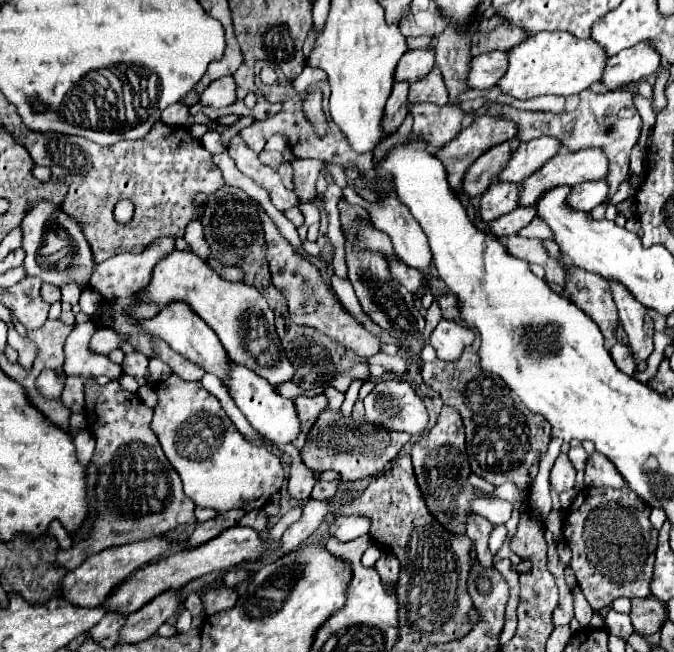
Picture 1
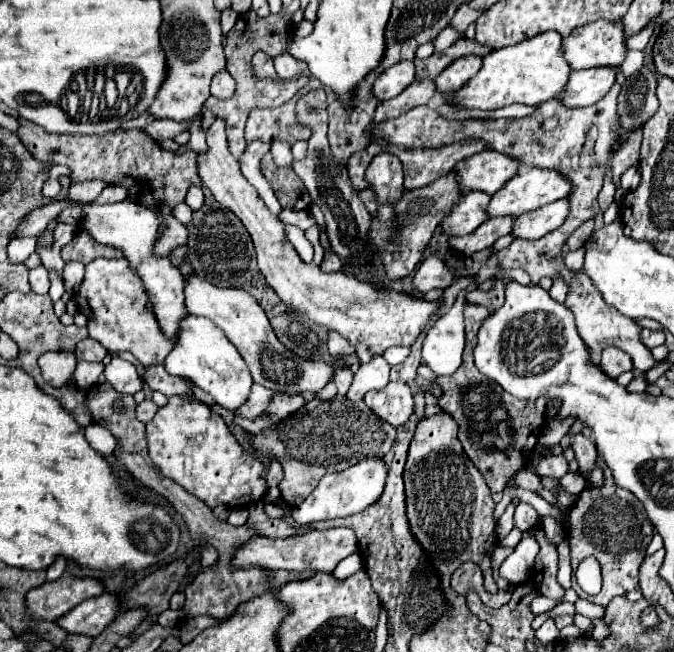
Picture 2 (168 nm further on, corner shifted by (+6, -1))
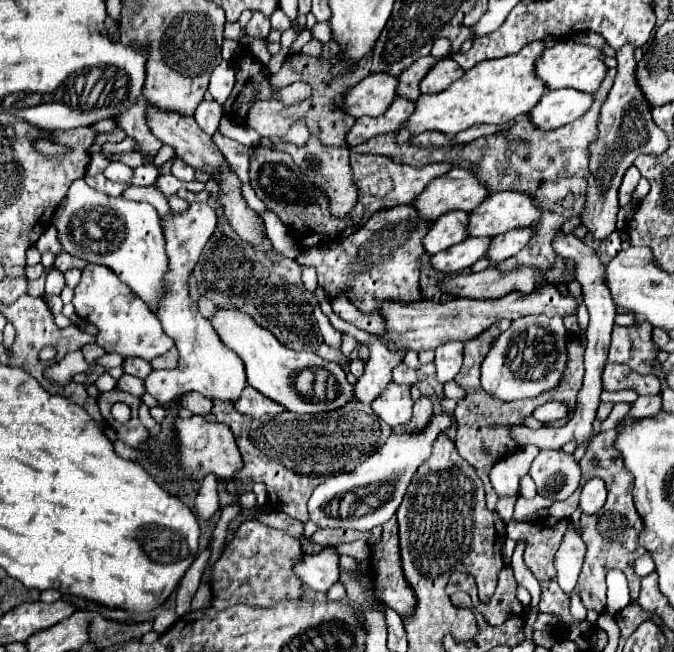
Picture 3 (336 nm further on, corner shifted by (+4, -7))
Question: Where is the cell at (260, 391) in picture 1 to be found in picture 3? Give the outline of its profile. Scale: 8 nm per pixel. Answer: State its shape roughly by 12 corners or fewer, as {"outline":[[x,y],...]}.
{"outline":[[208,203],[162,219],[168,293],[154,311],[180,359],[146,391],[236,401],[244,363],[188,297],[212,231]]}

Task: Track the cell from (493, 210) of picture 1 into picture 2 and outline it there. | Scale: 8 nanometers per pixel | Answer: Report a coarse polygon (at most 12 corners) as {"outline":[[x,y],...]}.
{"outline":[[466,193],[440,223],[446,235],[472,233],[488,219],[488,193]]}

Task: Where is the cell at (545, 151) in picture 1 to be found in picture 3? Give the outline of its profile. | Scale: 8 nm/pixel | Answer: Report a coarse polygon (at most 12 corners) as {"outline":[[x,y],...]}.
{"outline":[[452,167],[412,205],[424,219],[472,211],[490,195],[472,169]]}

